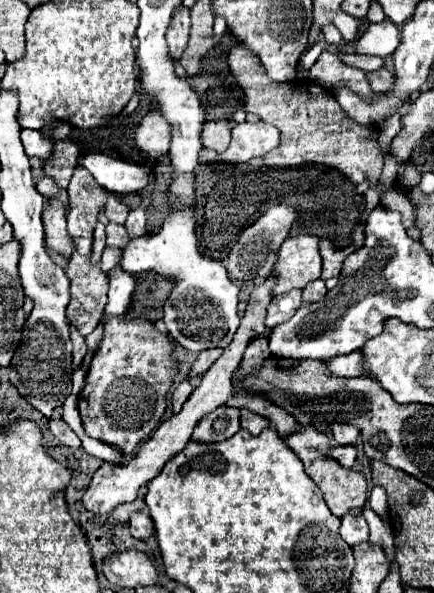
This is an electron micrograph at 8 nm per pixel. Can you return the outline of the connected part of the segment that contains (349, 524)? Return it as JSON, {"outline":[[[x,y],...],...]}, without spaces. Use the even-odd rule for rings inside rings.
{"outline":[[[356,509],[356,511],[348,513],[348,515],[344,515],[338,533],[340,533],[340,537],[342,537],[350,547],[354,547],[354,545],[360,543],[360,541],[368,541],[368,523],[366,523],[362,511]]]}

